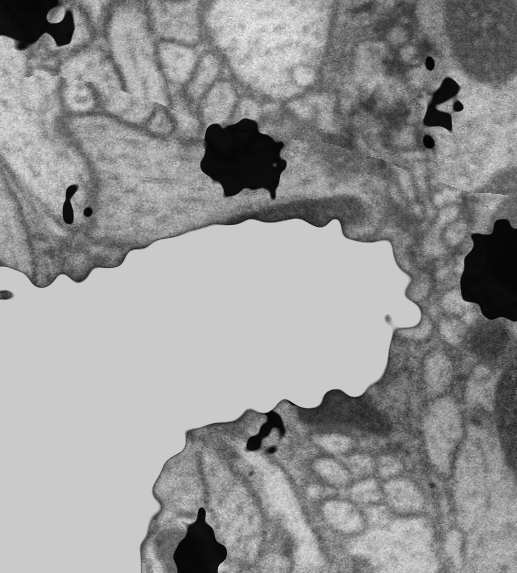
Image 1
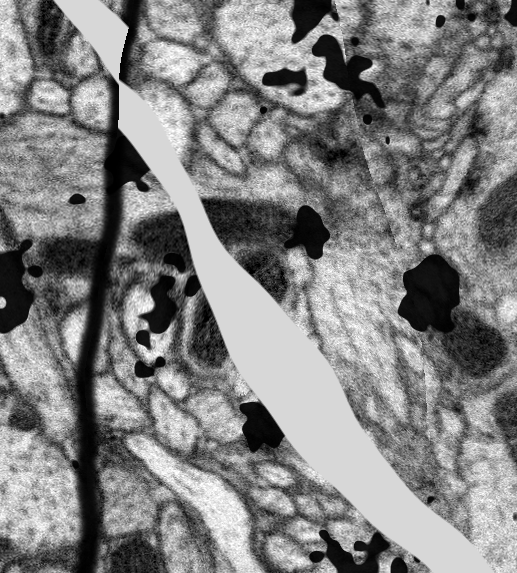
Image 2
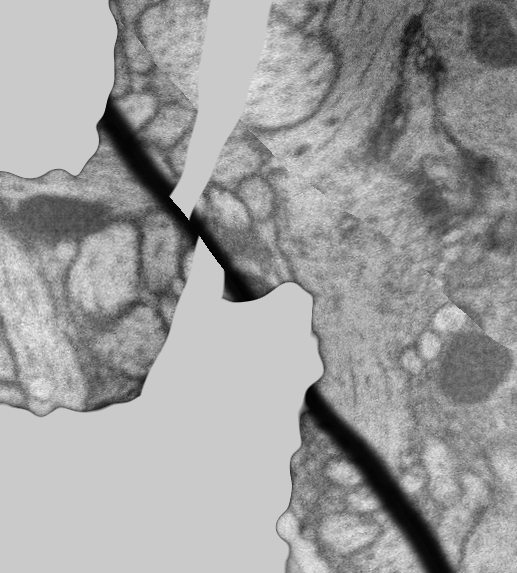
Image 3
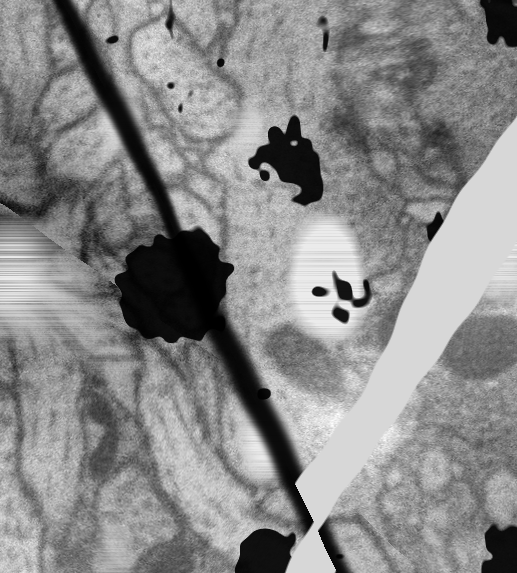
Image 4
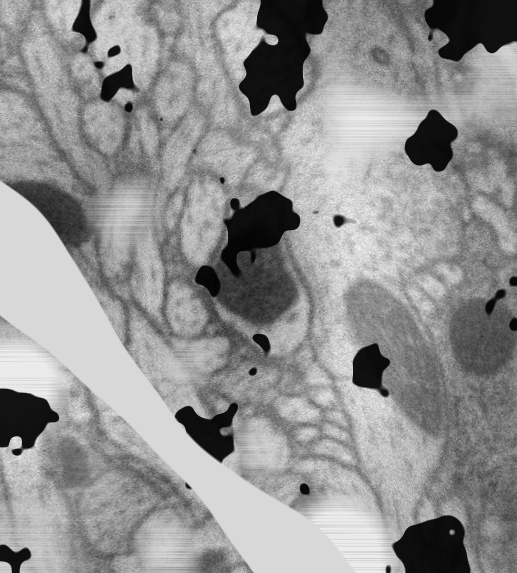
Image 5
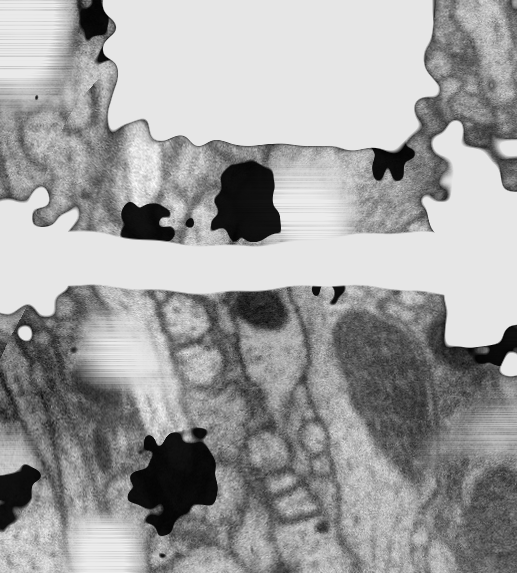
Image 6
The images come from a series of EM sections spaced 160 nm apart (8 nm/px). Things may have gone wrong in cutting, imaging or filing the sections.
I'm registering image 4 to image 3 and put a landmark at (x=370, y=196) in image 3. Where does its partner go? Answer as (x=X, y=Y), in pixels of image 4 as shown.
(x=329, y=193)

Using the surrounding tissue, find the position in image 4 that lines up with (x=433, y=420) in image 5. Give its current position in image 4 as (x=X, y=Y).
(x=406, y=421)

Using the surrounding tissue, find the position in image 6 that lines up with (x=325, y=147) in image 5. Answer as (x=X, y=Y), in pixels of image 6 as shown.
(x=312, y=151)

